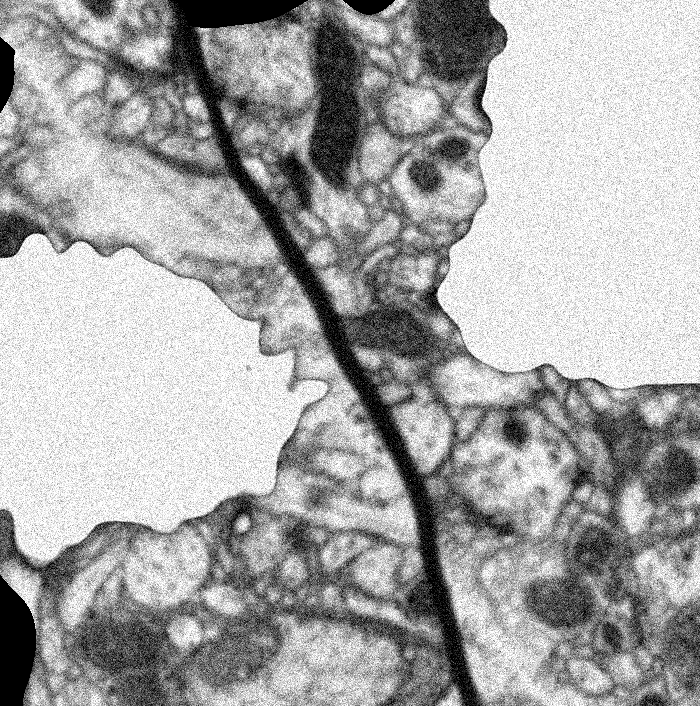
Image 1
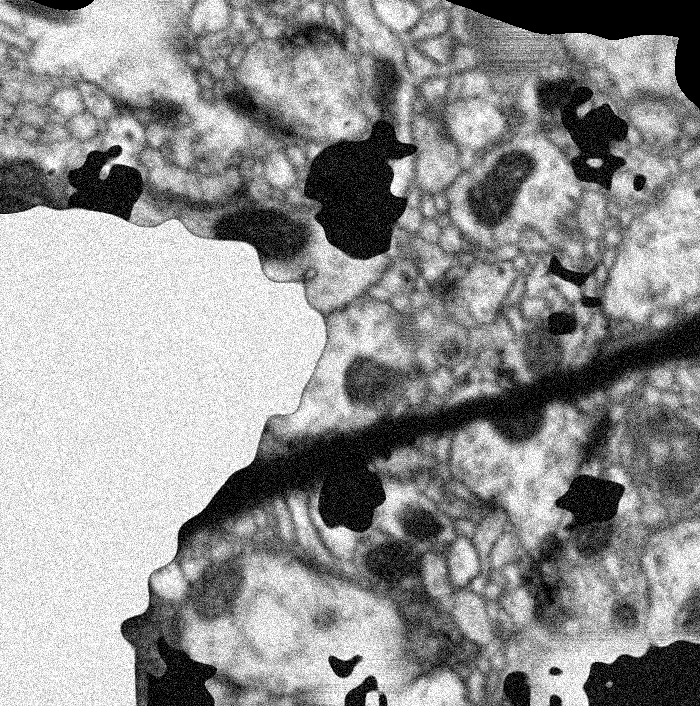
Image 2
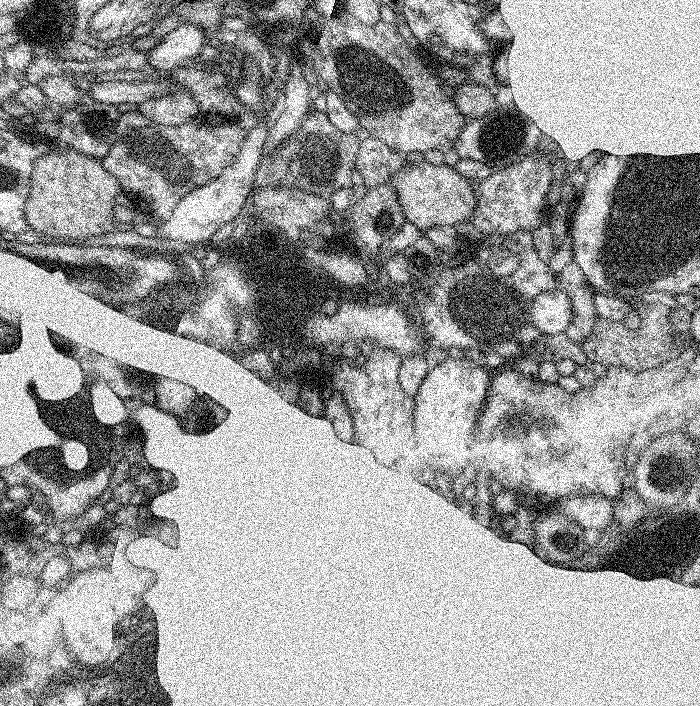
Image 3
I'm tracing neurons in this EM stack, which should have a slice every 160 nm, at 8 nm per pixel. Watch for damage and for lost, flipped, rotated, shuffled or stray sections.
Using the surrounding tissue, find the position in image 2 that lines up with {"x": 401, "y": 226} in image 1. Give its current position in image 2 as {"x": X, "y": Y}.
{"x": 463, "y": 252}

